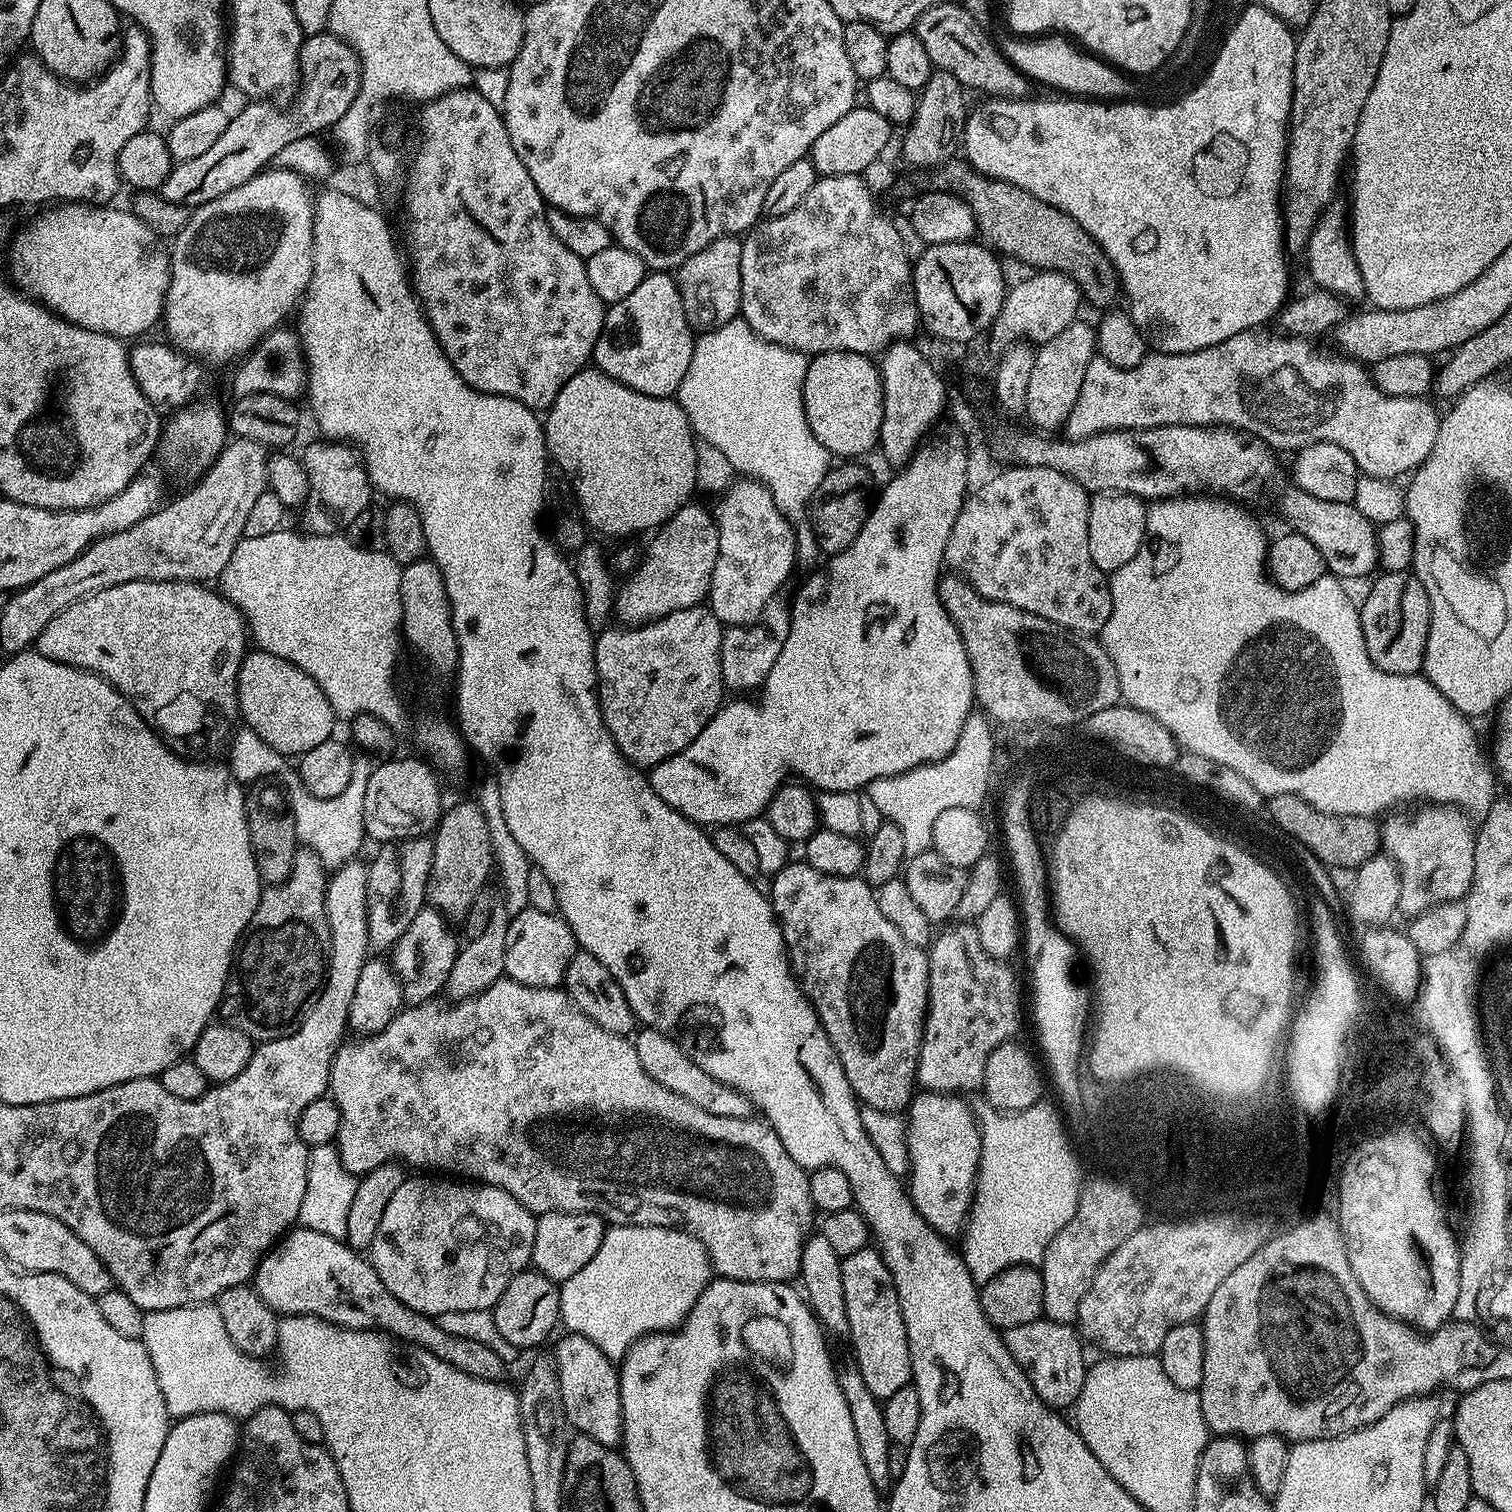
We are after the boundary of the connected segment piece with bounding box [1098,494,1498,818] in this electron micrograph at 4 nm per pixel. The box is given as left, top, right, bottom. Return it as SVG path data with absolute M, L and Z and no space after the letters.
M1212 494L1169 496L1147 505L1148 537L1134 559L1111 573L1112 609L1110 618L1106 618L1106 626L1098 634L1100 643L1116 667L1123 703L1158 718L1158 722L1170 730L1181 749L1202 754L1202 758L1230 766L1230 770L1238 770L1238 774L1242 774L1242 778L1246 778L1246 782L1250 782L1250 786L1259 790L1264 798L1294 794L1323 812L1373 818L1379 817L1379 812L1387 813L1397 806L1407 805L1404 804L1407 800L1420 800L1416 802L1450 804L1461 808L1469 817L1483 818L1497 798L1498 777L1485 751L1483 754L1480 750L1476 732L1472 729L1473 721L1461 714L1423 674L1390 674L1374 666L1370 654L1366 654L1357 605L1352 605L1344 589L1347 587L1339 579L1325 578L1306 586L1300 592L1284 592L1267 579L1266 553L1269 541L1264 540L1259 522L1244 508L1247 507Z

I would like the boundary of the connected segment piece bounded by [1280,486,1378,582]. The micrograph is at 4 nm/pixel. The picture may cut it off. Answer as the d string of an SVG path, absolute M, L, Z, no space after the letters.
M1288 486L1280 500L1280 512L1289 520L1291 531L1301 532L1322 554L1324 567L1341 581L1356 580L1359 576L1371 577L1378 568L1376 533L1373 521L1356 509L1355 503L1322 502L1295 486Z

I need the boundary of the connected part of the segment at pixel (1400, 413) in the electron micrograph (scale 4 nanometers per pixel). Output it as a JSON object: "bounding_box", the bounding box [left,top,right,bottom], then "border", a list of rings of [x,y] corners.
{"bounding_box":[1064,330,1442,481],"border":[[[1268,330],[1239,332],[1226,338],[1221,344],[1204,347],[1202,350],[1190,351],[1186,354],[1174,355],[1169,352],[1152,352],[1145,356],[1138,366],[1130,368],[1114,367],[1099,356],[1093,357],[1086,368],[1086,374],[1083,375],[1078,402],[1074,404],[1074,410],[1070,412],[1070,418],[1064,427],[1065,433],[1071,439],[1084,439],[1095,436],[1099,432],[1161,428],[1163,425],[1227,426],[1267,444],[1273,450],[1279,450],[1279,448],[1299,450],[1318,442],[1330,442],[1334,446],[1342,446],[1342,450],[1346,450],[1350,454],[1350,458],[1354,458],[1354,462],[1363,475],[1390,481],[1400,478],[1396,476],[1405,475],[1404,477],[1407,477],[1409,473],[1419,468],[1427,460],[1436,445],[1442,419],[1441,413],[1436,413],[1435,406],[1431,404],[1431,399],[1419,396],[1388,396],[1382,390],[1378,390],[1378,386],[1372,381],[1369,369],[1359,360],[1351,359],[1343,354],[1335,354],[1336,356],[1334,356],[1330,352],[1323,352],[1322,349],[1312,345],[1315,343],[1311,339],[1302,336],[1285,336],[1283,334],[1271,336],[1270,333],[1264,331]]]}

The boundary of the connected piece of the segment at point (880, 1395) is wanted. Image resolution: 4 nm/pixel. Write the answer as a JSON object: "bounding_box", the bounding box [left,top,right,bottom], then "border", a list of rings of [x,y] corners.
{"bounding_box":[841,1246,912,1402],"border":[[[869,1246],[841,1259],[842,1290],[846,1290],[847,1339],[852,1340],[854,1362],[862,1370],[870,1394],[881,1402],[897,1390],[909,1387],[912,1378],[910,1342],[906,1338],[906,1322],[898,1302],[896,1287],[892,1284],[890,1270],[884,1265],[875,1247]]]}

